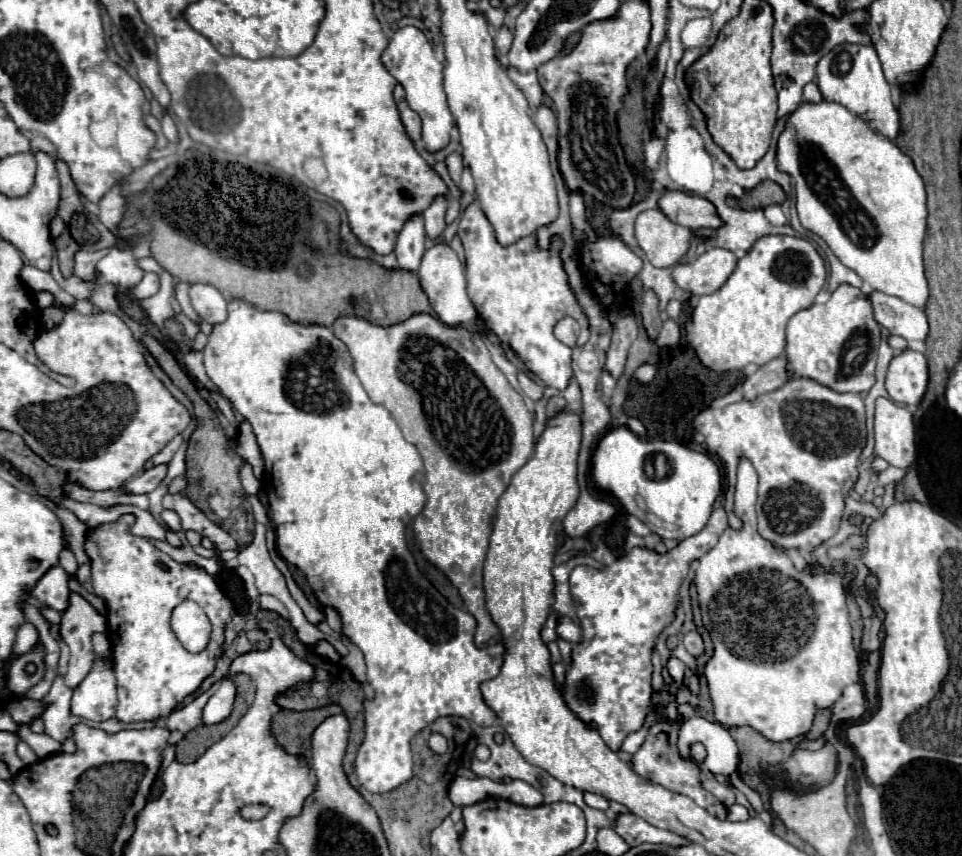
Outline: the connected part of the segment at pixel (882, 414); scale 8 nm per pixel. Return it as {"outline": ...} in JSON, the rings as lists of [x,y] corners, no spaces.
{"outline":[[[879,397],[875,407],[875,455],[901,469],[915,459],[913,413],[885,397]]]}

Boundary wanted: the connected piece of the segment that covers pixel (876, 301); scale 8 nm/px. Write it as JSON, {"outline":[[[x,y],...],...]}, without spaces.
{"outline":[[[881,291],[869,293],[875,319],[891,335],[901,335],[907,341],[925,341],[929,335],[929,323],[923,309],[909,305],[899,297],[885,295]]]}

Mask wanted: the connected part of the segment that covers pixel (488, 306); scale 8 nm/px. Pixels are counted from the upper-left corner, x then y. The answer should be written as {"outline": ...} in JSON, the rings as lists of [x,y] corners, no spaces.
{"outline":[[[475,199],[461,215],[459,237],[465,247],[465,277],[467,295],[473,301],[485,327],[493,331],[503,343],[509,343],[519,359],[545,385],[565,389],[571,371],[571,349],[553,335],[553,327],[563,317],[573,317],[581,325],[577,345],[583,347],[589,339],[589,323],[579,307],[575,293],[567,283],[567,271],[559,255],[559,235],[551,237],[549,249],[539,249],[535,235],[527,235],[507,247],[495,239],[495,229]]]}

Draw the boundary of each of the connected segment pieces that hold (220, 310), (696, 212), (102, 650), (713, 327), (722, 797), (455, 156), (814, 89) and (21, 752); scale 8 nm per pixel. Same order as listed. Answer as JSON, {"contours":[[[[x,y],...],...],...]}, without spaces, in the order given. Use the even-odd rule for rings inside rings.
{"contours":[[[[191,285],[189,289],[189,297],[191,297],[191,305],[197,311],[197,315],[215,325],[215,323],[223,323],[227,319],[227,301],[225,297],[211,285]]],[[[665,191],[659,199],[659,209],[679,225],[689,229],[715,229],[719,227],[719,215],[715,215],[715,205],[699,195],[687,195],[683,191]]],[[[95,633],[93,635],[93,647],[95,647],[95,655],[111,657],[111,643],[109,643],[105,633]]],[[[767,235],[759,239],[749,249],[749,253],[743,259],[739,259],[735,271],[725,281],[725,285],[711,295],[699,297],[699,303],[693,309],[693,347],[699,361],[711,371],[733,371],[743,369],[749,363],[761,367],[763,363],[769,363],[771,359],[779,357],[785,347],[787,321],[797,311],[813,305],[815,295],[821,291],[825,283],[825,277],[825,263],[809,241],[789,235]]],[[[703,777],[703,787],[711,791],[725,807],[731,807],[735,803],[735,791],[729,783],[719,783],[713,777]]],[[[459,151],[451,153],[451,155],[445,159],[445,163],[447,163],[447,167],[449,167],[449,175],[451,175],[451,179],[459,185],[459,181],[461,181],[461,173],[463,173],[463,159],[461,159],[461,153],[459,153]]],[[[809,83],[805,89],[803,89],[803,101],[805,103],[821,103],[823,97],[819,93],[819,87],[815,83]]],[[[19,741],[19,743],[17,743],[17,755],[19,755],[19,759],[21,759],[25,765],[31,765],[31,763],[39,761],[39,757],[35,755],[35,751],[33,751],[25,741]]]]}

